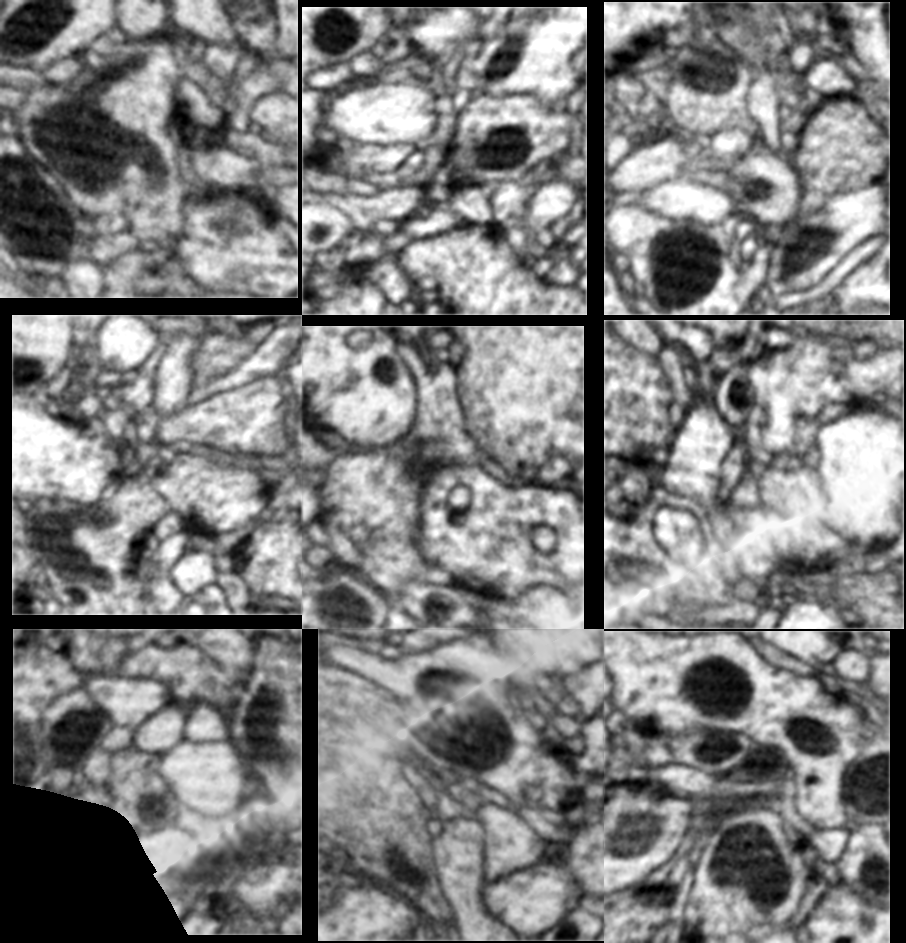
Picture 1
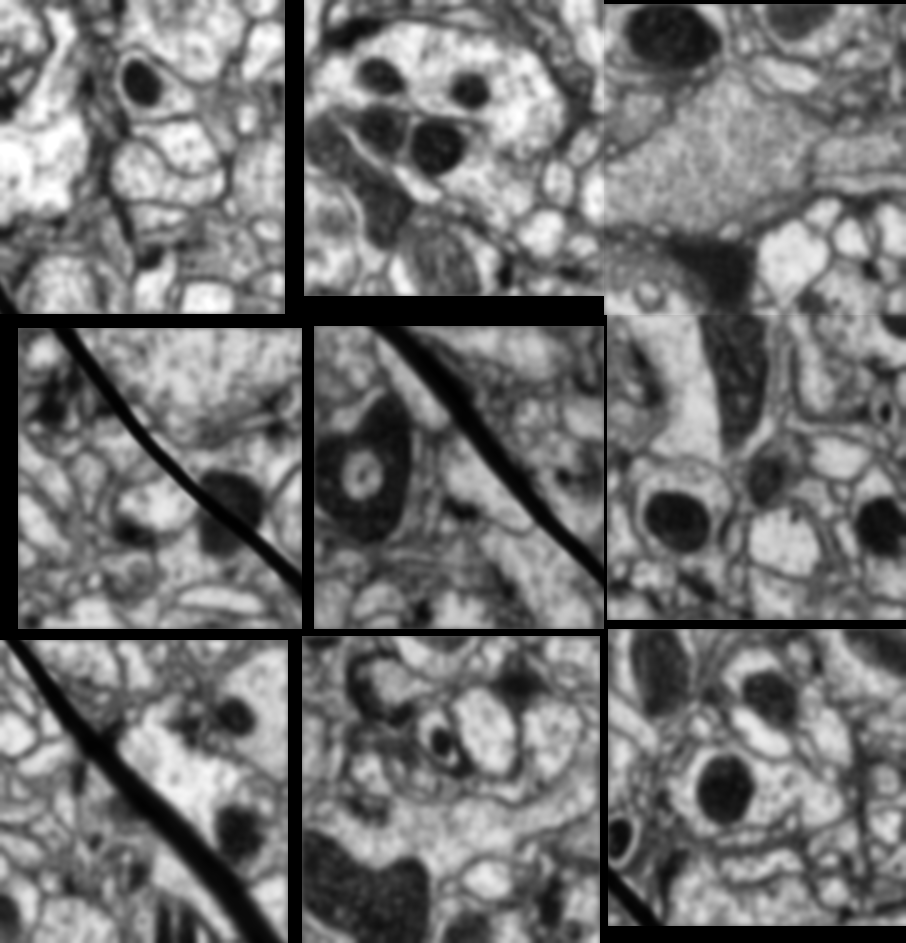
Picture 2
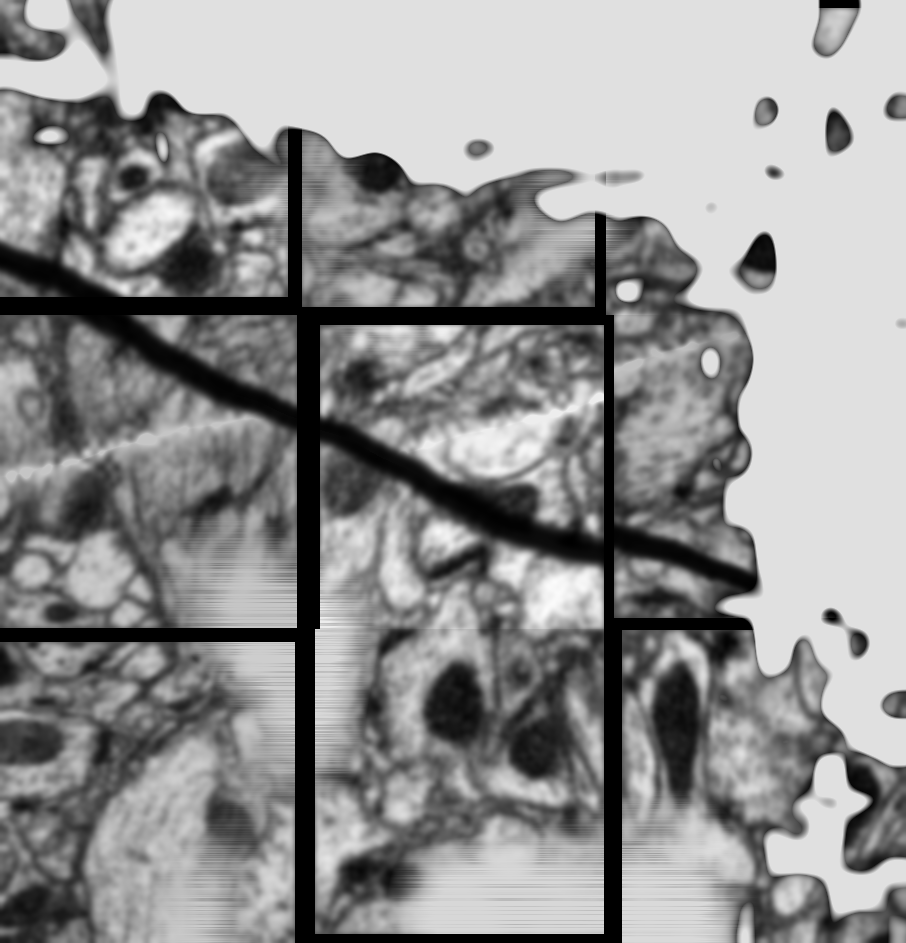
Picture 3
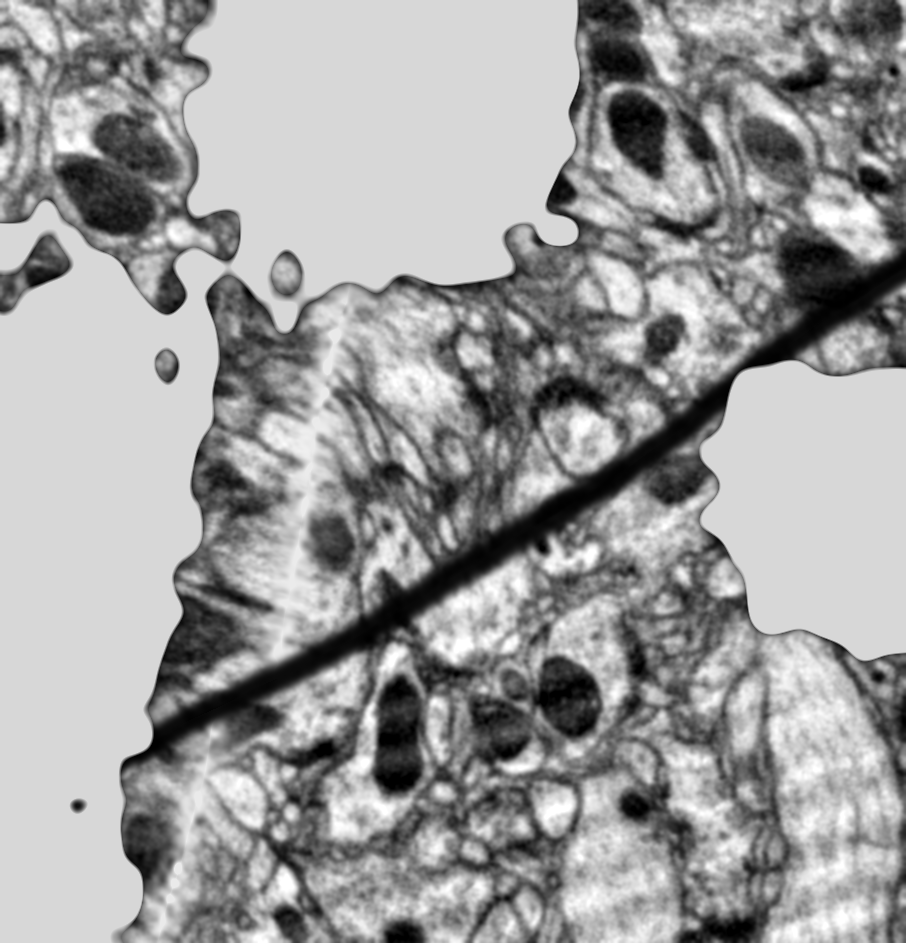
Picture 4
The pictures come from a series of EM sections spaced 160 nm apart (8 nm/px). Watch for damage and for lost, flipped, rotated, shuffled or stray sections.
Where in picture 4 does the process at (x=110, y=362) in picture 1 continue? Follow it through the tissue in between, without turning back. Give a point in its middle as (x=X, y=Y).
(x=553, y=803)

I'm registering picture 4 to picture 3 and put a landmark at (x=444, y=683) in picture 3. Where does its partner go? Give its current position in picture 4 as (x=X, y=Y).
(x=577, y=678)

